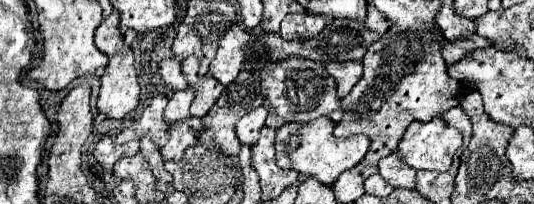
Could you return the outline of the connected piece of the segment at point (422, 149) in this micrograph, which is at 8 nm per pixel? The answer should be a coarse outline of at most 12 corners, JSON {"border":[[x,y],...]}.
{"border":[[441,117],[399,141],[413,169],[449,171],[461,133]]}

